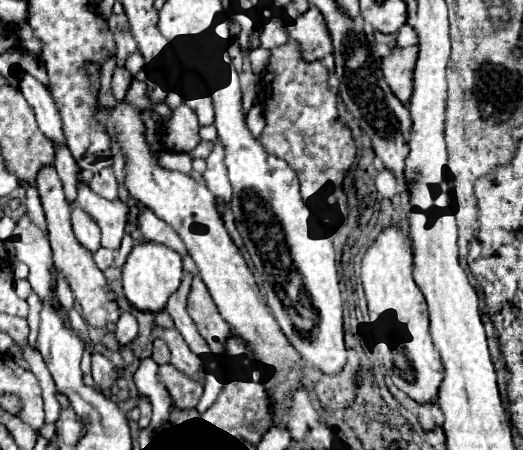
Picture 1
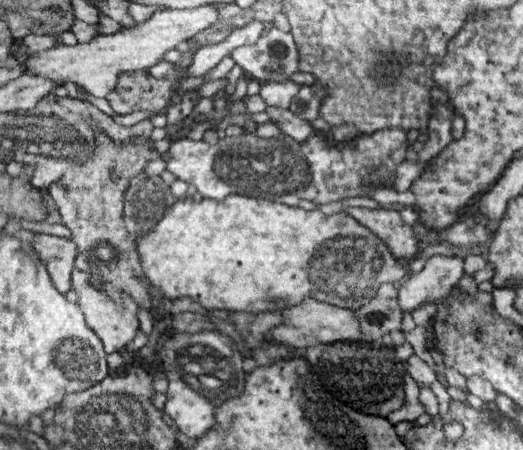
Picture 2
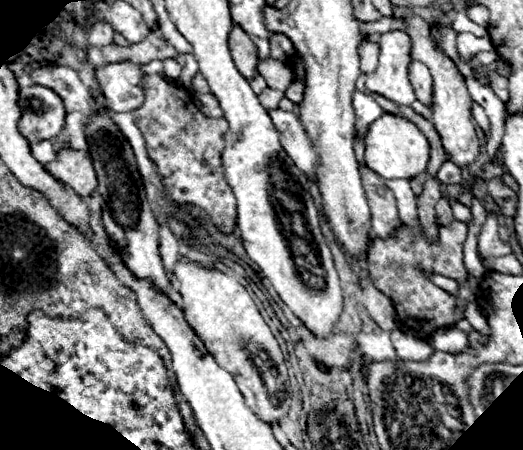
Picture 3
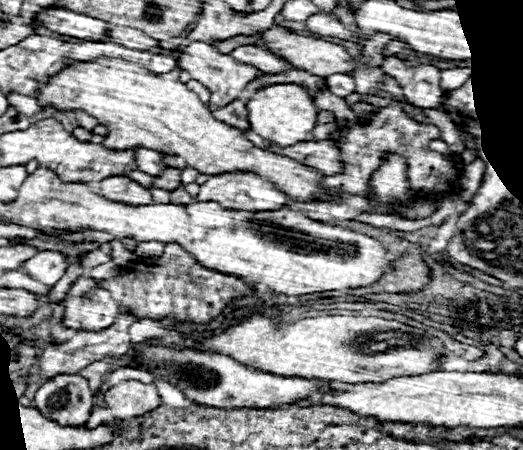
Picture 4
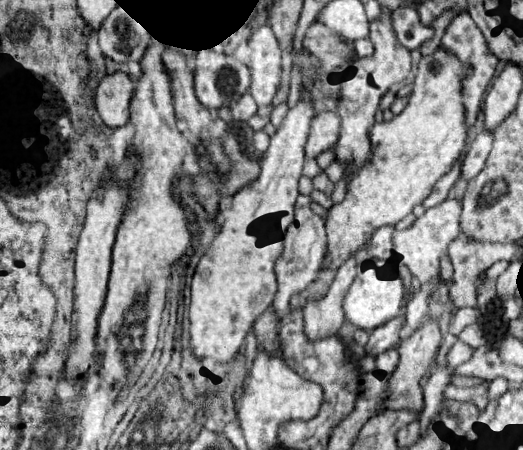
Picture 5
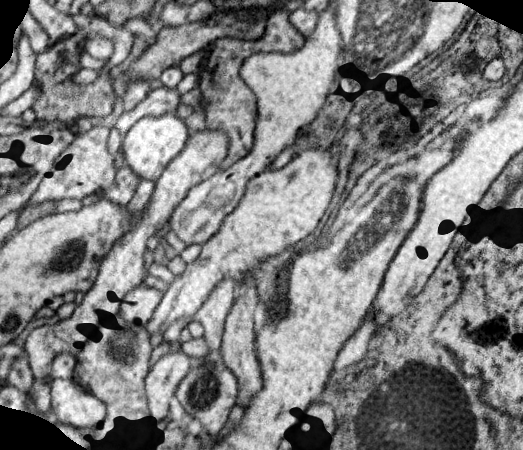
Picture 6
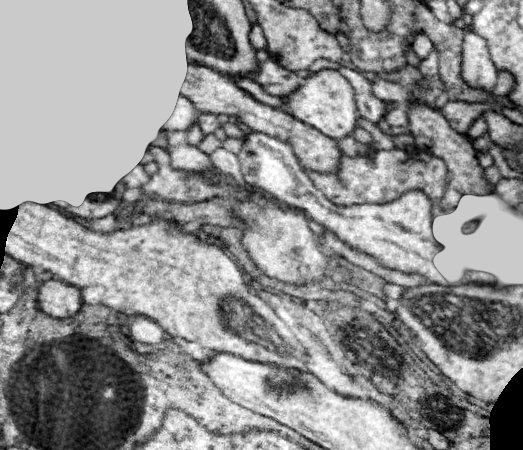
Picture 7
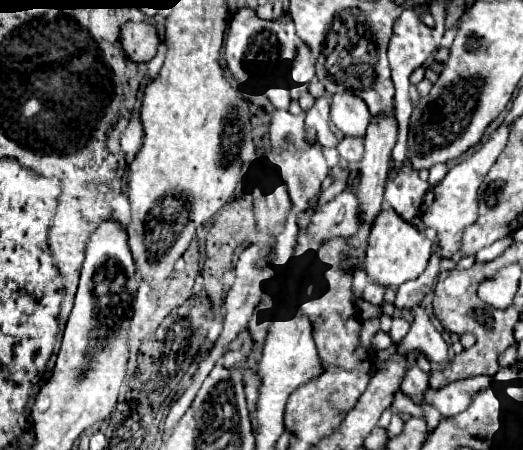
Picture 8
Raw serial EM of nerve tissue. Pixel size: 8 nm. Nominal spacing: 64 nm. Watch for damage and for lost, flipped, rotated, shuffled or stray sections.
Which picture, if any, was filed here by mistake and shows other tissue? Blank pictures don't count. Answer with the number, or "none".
2

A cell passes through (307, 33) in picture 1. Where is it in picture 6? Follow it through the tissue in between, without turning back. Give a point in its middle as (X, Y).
(208, 393)

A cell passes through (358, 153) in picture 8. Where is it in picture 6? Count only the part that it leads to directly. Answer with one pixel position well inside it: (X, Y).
(163, 272)

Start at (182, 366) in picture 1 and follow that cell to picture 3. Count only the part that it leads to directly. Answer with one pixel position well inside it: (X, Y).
(427, 200)

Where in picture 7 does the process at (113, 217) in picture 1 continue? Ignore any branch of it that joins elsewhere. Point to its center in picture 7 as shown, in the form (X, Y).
(295, 38)

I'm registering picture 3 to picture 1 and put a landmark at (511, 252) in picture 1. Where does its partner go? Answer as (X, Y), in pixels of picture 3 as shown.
(121, 382)

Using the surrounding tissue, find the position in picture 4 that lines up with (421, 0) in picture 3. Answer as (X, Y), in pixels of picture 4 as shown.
(178, 12)

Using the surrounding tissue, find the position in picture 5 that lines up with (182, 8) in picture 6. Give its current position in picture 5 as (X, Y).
(406, 422)

